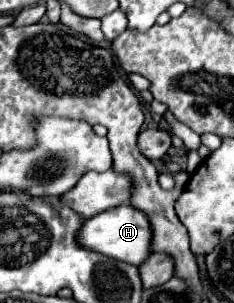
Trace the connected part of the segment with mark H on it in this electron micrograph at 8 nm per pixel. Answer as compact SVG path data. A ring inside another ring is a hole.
M122 205L122 207L112 207L108 211L102 211L100 215L94 215L92 219L84 221L80 233L78 233L80 245L86 249L104 253L112 259L120 259L132 265L142 265L150 255L152 255L152 227L148 217L134 209L132 205Z

